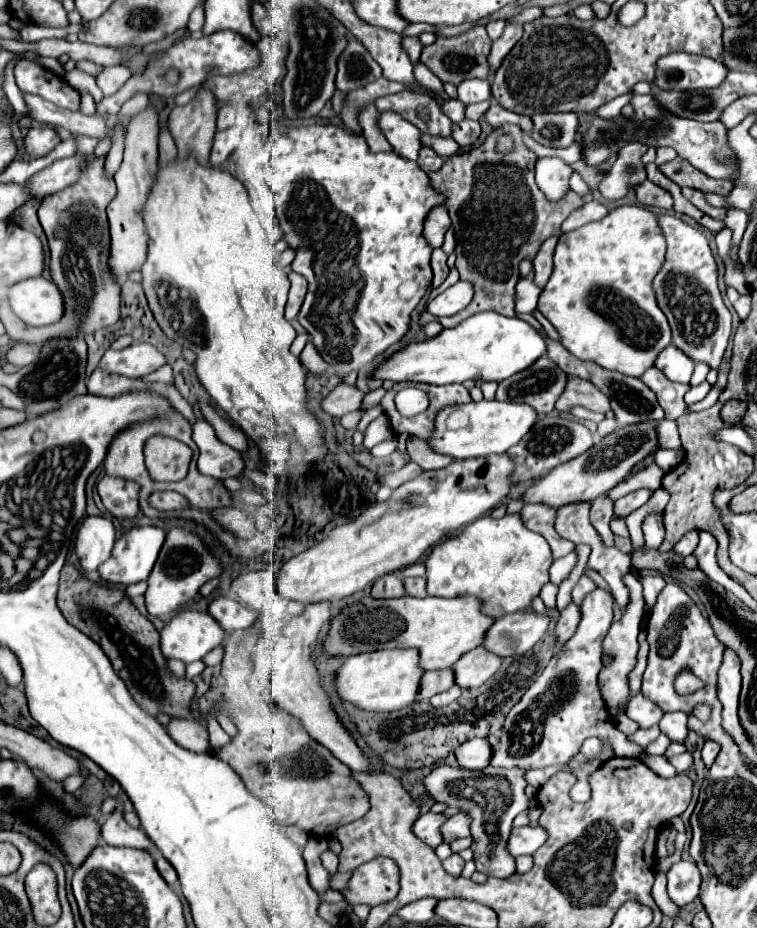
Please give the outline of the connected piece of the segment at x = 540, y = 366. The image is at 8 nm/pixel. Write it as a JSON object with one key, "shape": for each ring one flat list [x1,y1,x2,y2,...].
{"shape":[[542,356,528,370,500,382,496,400,528,402,538,414,550,414,564,392,566,380,568,374,564,374,564,370,560,370,560,366,556,366,548,356]]}

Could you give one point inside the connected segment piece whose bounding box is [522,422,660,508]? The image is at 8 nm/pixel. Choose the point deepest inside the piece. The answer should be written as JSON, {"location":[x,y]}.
{"location":[611,460]}

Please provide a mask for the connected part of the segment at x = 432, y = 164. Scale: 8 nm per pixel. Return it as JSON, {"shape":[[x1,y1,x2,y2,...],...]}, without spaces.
{"shape":[[422,146,417,163,424,172,432,172,432,170,438,170,438,168,442,166,442,158,436,156,436,154,430,150,430,146]]}

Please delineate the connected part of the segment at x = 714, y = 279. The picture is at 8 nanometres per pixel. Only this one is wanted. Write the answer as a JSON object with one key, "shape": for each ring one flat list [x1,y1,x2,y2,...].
{"shape":[[670,215,660,216,658,224,666,236,668,248,664,266,658,270,652,288,660,310,670,322,672,342,694,362,708,362,712,368,718,368,730,338,732,320,718,290,718,264,710,252,706,236,694,226]]}

